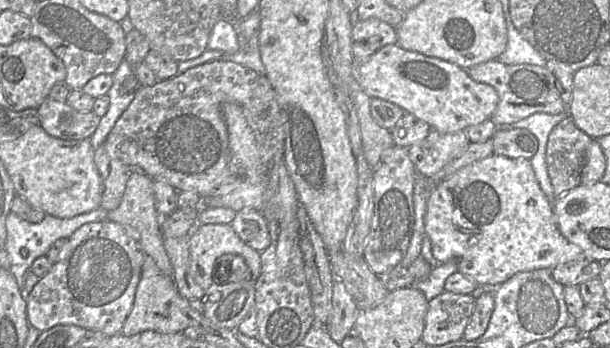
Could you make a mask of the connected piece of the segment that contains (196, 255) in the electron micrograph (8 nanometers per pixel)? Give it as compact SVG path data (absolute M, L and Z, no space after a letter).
M205 224L201 225L191 234L189 238L189 263L190 272L195 282L203 289L207 290L213 282L213 269L217 267L217 261L223 266L224 260L233 261L234 256L242 258L250 271L251 280L256 281L260 275L260 252L245 244L235 233L231 224Z

